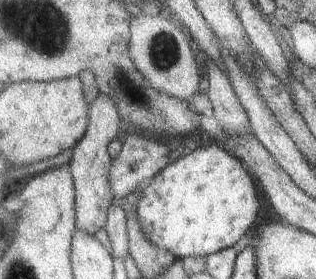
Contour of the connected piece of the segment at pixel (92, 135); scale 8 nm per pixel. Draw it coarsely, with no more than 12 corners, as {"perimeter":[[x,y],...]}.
{"perimeter":[[101,94],[68,168],[77,227],[106,229],[116,202],[107,153],[125,124]]}

